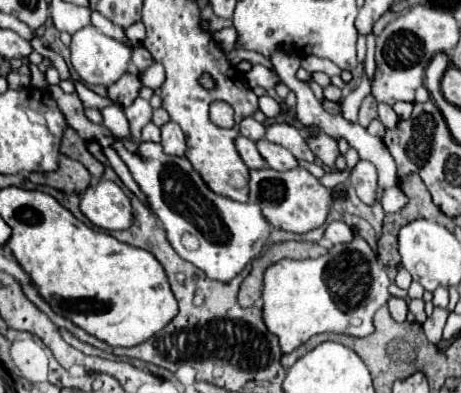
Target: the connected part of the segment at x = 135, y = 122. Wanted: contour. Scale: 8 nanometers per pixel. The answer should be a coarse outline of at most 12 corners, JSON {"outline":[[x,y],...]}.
{"outline":[[138,96],[124,108],[132,138],[152,120],[152,106]]}

